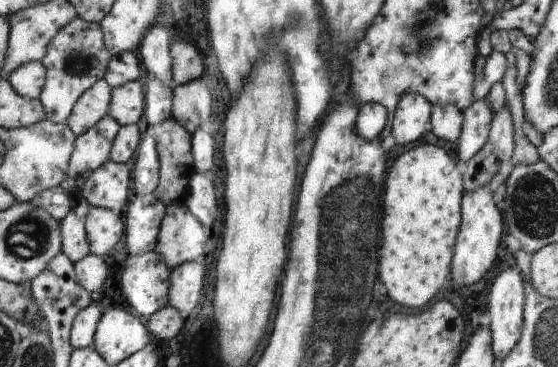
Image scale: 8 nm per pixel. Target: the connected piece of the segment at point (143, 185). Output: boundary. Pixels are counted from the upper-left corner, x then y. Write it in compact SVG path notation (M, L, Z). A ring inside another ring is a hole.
M146 135L134 163L134 194L138 197L154 193L160 178L160 161L154 137Z

